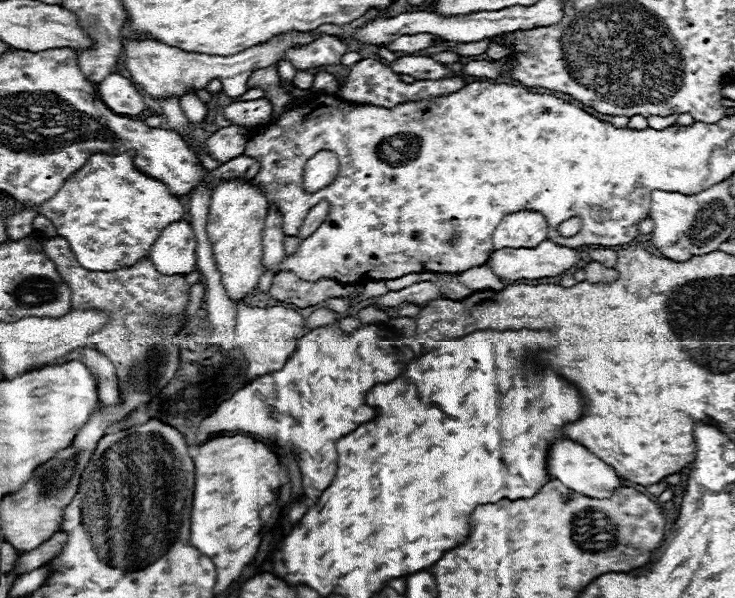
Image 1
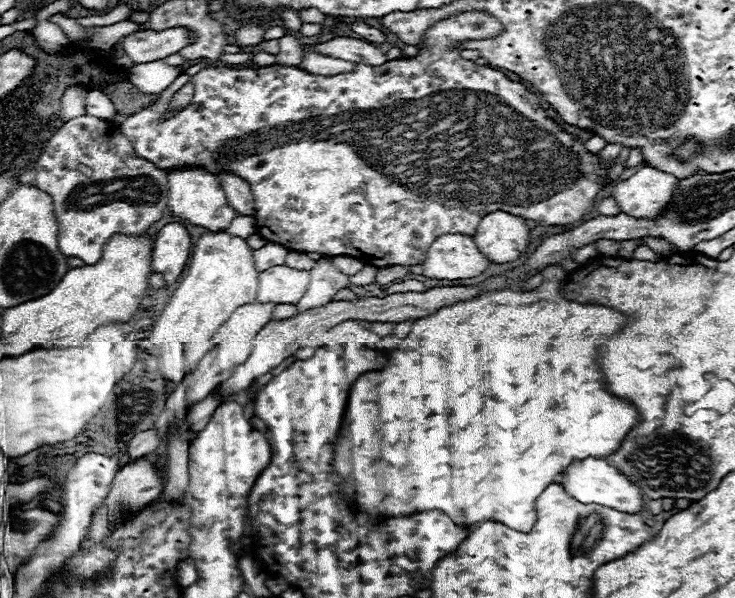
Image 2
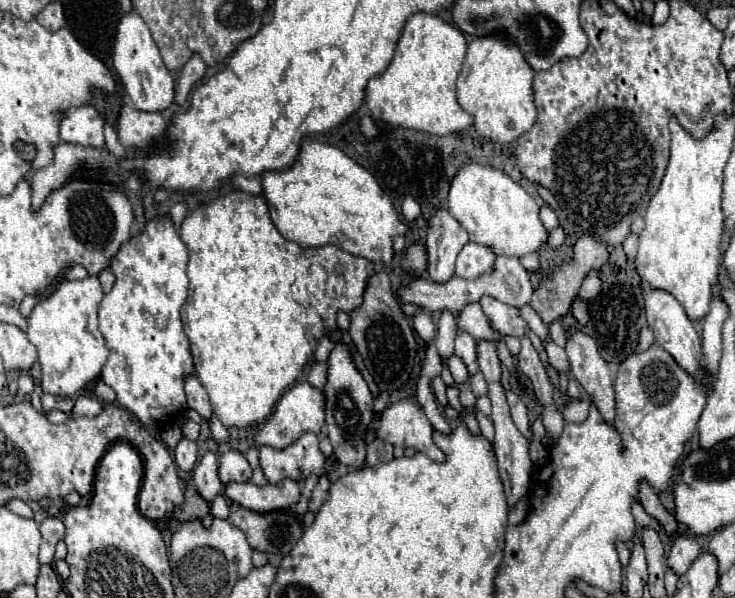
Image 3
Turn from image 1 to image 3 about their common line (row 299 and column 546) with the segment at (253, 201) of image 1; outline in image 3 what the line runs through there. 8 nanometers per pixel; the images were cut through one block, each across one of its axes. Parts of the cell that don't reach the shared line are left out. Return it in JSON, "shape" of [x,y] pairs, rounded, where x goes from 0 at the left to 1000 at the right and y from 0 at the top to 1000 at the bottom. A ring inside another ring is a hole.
{"shape":[[[634,274],[623,284],[623,291],[615,301],[610,324],[610,355],[631,378],[631,385],[639,391],[639,401],[656,411],[669,411],[669,421],[675,428],[713,428],[721,421],[735,418],[735,411],[746,401],[746,385],[735,371],[733,351],[741,338],[735,331],[729,311],[721,304],[729,318],[727,331],[716,314],[713,304],[702,304],[697,294],[688,294],[686,288],[669,281],[669,278],[656,278],[656,274]]]}

